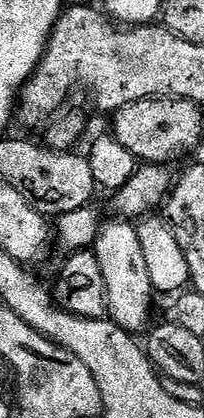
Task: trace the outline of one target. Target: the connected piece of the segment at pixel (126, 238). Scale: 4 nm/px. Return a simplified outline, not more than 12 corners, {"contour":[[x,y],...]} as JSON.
{"contour":[[104,221],[93,249],[110,321],[139,336],[153,291],[141,240]]}

